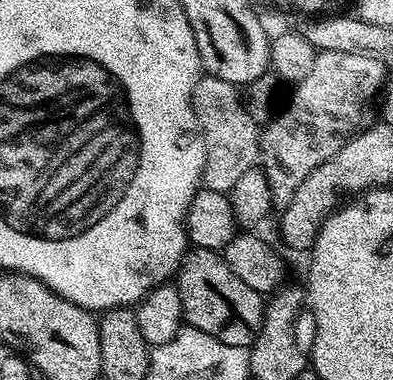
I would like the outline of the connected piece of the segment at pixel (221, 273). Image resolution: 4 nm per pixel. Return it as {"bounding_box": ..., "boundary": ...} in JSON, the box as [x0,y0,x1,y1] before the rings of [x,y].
{"bounding_box":[176,247,265,349],"boundary":[[[193,247],[182,259],[176,275],[185,323],[232,347],[249,349],[263,322],[265,299],[236,276],[225,257],[210,249]]]}

